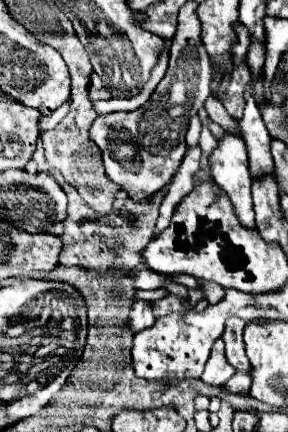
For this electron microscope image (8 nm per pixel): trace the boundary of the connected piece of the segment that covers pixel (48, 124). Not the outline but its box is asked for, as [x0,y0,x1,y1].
[39,105,69,131]

